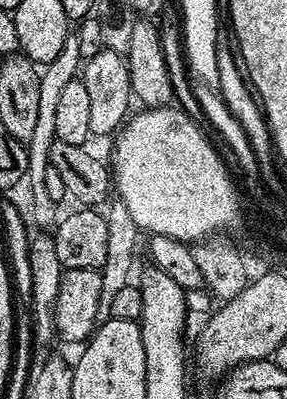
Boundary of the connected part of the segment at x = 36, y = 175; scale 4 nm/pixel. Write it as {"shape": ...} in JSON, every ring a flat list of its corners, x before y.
{"shape":[[73,37,71,42,64,45,62,51,54,61,47,63,41,71,39,84,39,110,38,125,34,128,34,134,31,140,26,144,28,151,27,172,24,174,24,182,30,192,31,208,30,214,33,222,39,229,51,229,58,220,57,203,49,196,49,190,46,188,46,168,49,166,49,153,51,146,56,139,54,132,55,109,58,108,59,95,66,88,66,84,74,77,77,77,82,64,81,59,81,41]]}

